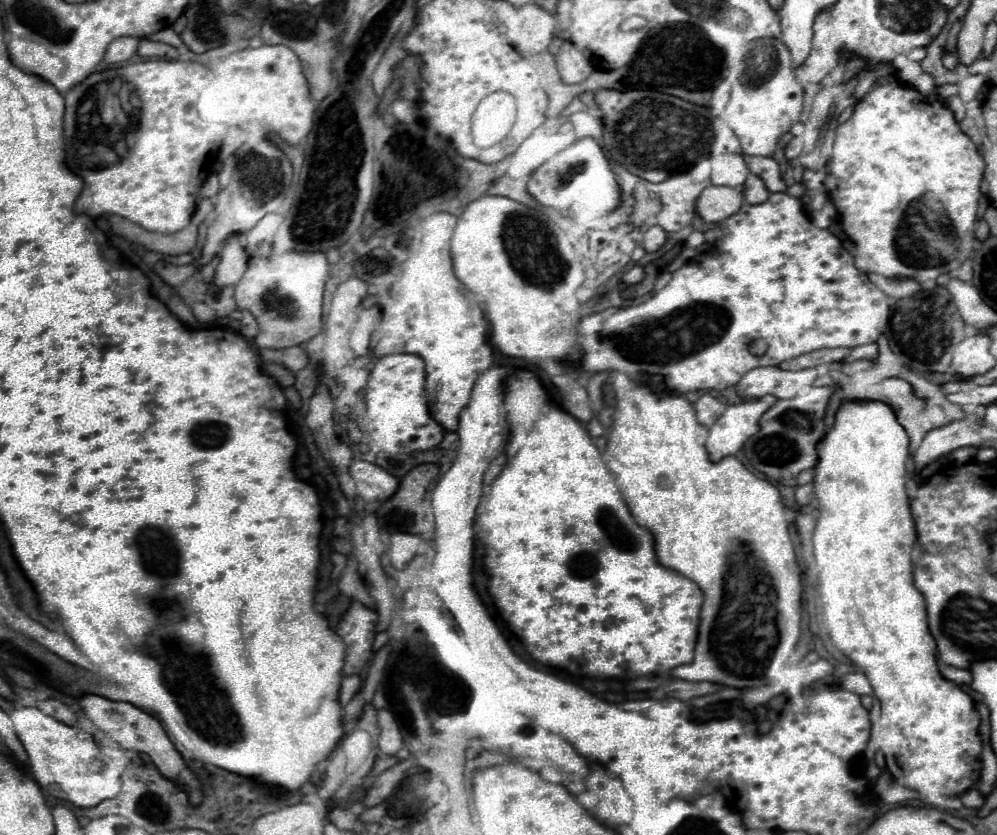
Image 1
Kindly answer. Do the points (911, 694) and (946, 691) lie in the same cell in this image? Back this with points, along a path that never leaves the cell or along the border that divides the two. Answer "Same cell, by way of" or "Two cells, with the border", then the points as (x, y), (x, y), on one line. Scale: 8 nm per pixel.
Same cell, by way of (918, 688), (941, 693)

